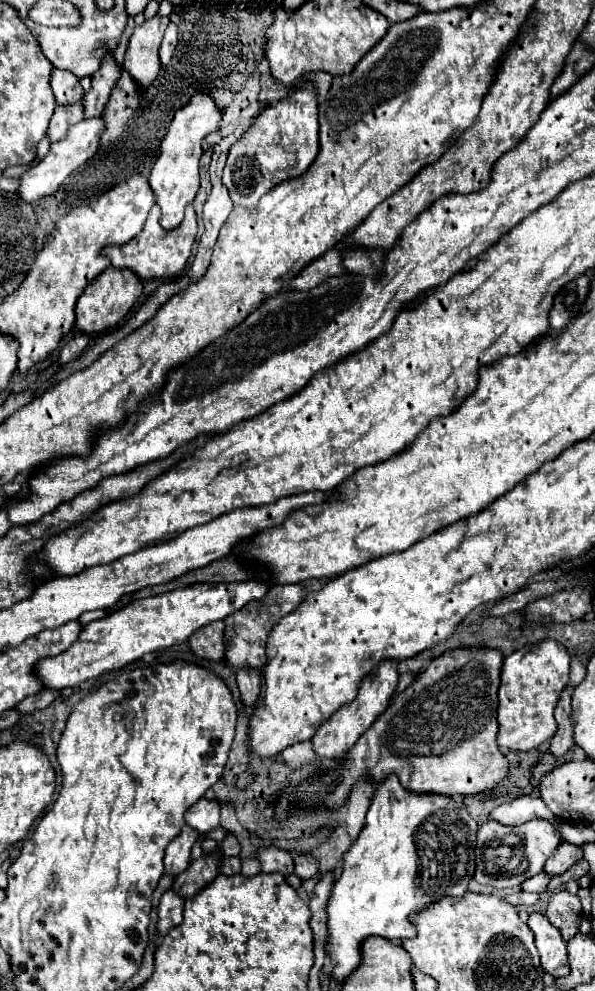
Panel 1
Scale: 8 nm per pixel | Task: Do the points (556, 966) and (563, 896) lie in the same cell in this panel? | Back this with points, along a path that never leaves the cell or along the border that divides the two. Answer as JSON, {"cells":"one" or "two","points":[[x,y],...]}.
{"cells":"two","points":[[545,914],[545,916],[549,919],[549,922],[552,923],[552,925],[556,927],[558,931],[560,931],[562,937],[567,942]]}

